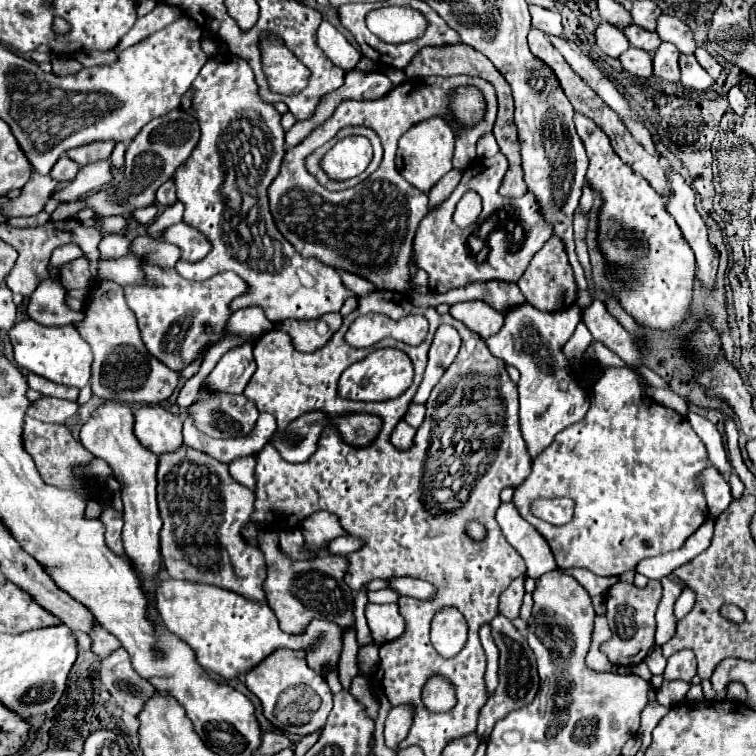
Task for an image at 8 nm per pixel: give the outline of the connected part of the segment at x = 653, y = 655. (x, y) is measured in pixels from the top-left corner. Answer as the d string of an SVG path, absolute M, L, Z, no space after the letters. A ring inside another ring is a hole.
M652 646L644 662L648 664L648 668L650 668L654 674L662 674L662 672L664 672L664 666L666 666L666 658L662 656L660 646Z

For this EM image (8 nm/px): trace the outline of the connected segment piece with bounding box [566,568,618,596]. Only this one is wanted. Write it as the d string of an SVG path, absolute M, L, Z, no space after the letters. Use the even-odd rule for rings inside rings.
M568 568L566 574L574 576L586 588L586 592L590 596L600 596L610 588L610 584L618 582L618 578L600 578L600 576L592 574L590 570L582 570L582 568Z

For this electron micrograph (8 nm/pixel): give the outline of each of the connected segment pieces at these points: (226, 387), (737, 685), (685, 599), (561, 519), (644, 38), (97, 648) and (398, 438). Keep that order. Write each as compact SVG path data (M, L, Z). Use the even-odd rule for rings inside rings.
M242 344L236 348L230 348L216 364L216 368L206 378L210 390L220 392L238 392L246 388L250 376L254 374L256 364L252 358L252 344Z
M731 682L727 687L726 699L733 702L744 703L747 698L747 692L741 682Z
M684 590L680 594L680 598L676 600L676 604L674 604L674 616L676 616L676 620L682 620L690 612L692 606L694 606L694 592L692 590Z
M560 498L560 500L538 500L532 504L534 516L548 520L550 524L566 524L574 514L574 502Z
M630 24L624 28L624 36L628 38L630 46L636 46L636 48L642 48L646 52L654 52L660 44L660 38L656 32L650 32L650 30L644 30L636 24Z
M96 624L88 634L90 634L90 638L92 638L92 652L98 654L100 658L104 658L104 656L108 656L112 650L120 648L120 642L118 642L110 632L106 632L106 628L102 628L100 624Z
M400 420L400 424L394 430L394 446L398 450L408 450L412 446L414 434L416 434L416 430L412 426L408 426L404 420Z

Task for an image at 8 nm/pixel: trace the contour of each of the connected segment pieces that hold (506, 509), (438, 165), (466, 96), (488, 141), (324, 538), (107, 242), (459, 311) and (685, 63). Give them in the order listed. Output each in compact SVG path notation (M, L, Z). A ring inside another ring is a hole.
M506 502L498 508L496 512L496 522L500 524L506 540L520 552L520 556L526 560L528 576L538 578L544 572L550 572L556 568L552 550L544 536L530 524L526 522L514 502Z
M434 116L430 120L418 122L400 138L398 154L396 154L396 168L400 174L416 188L430 192L430 188L448 172L452 170L452 154L456 144L456 130L446 122L444 116Z
M458 88L450 97L450 109L465 125L474 125L485 113L485 100L478 88Z
M492 134L482 136L482 140L478 140L478 158L492 158L494 154L498 154L498 144L494 136Z
M316 512L314 516L310 516L310 520L306 520L306 524L300 526L302 528L302 536L304 536L304 550L308 554L318 554L320 546L344 536L342 528L338 528L338 518L330 512Z
M106 234L100 242L100 256L102 258L122 258L128 254L130 240L120 234Z
M458 302L450 306L450 314L474 332L498 332L502 328L502 314L486 302Z
M680 54L680 72L680 82L688 90L708 90L714 84L708 72L704 72L704 68L698 64L694 54Z

